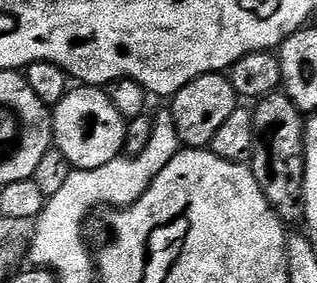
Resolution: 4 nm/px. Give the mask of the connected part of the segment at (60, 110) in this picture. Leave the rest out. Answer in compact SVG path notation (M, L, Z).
M74 86L59 104L53 105L53 143L74 170L98 172L123 155L128 121L120 115L105 91L98 86Z

